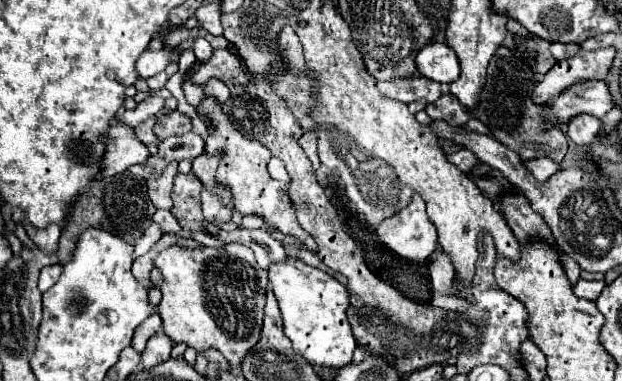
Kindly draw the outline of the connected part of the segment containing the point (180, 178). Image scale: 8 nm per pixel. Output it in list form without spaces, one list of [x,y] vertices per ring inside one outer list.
[[[192,172],[176,174],[174,190],[172,190],[172,200],[174,200],[172,214],[176,216],[176,220],[186,232],[206,232],[200,190],[202,190],[202,182]]]

